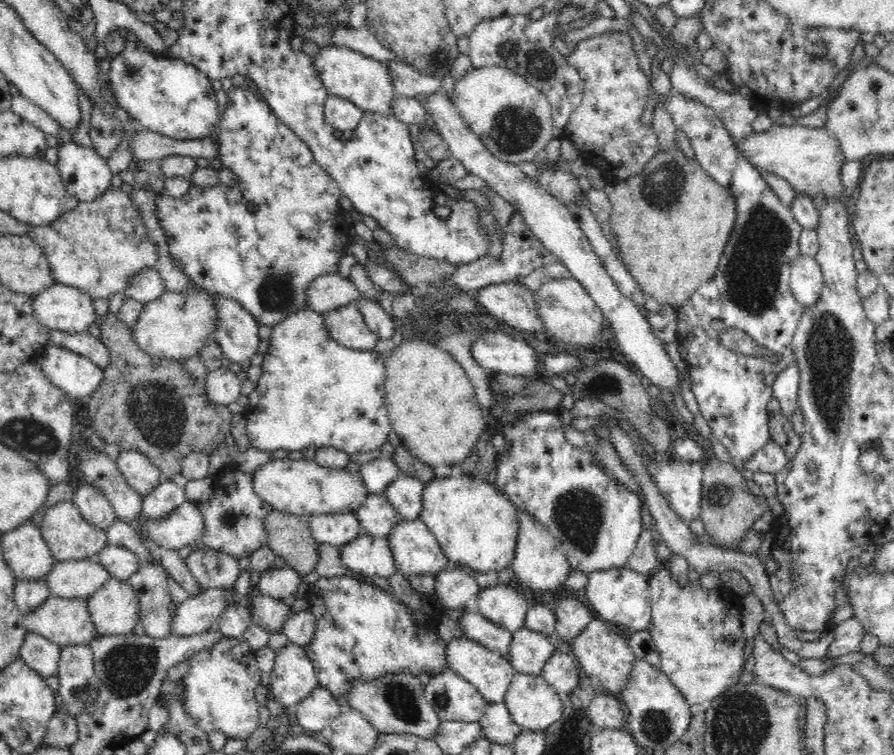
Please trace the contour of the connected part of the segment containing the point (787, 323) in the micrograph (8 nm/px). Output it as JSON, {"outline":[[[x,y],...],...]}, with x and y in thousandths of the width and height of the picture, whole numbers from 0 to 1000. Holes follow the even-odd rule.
{"outline":[[[754,115],[744,130],[742,140],[749,150],[756,170],[770,181],[774,197],[777,200],[780,216],[789,224],[790,230],[798,236],[799,241],[817,253],[824,270],[823,278],[826,278],[799,368],[786,375],[768,400],[758,408],[756,452],[763,457],[768,469],[773,515],[789,559],[795,567],[799,577],[812,592],[819,605],[818,613],[831,628],[832,634],[848,641],[855,657],[860,660],[869,654],[867,628],[834,623],[831,619],[831,612],[865,580],[859,562],[859,552],[864,548],[857,542],[860,530],[865,526],[865,517],[862,510],[855,506],[855,493],[874,494],[888,478],[885,456],[900,405],[890,397],[886,383],[884,383],[883,372],[885,347],[896,335],[894,313],[898,302],[889,290],[884,275],[874,274],[874,265],[852,236],[851,228],[842,217],[839,217],[833,207],[829,209],[828,197],[823,195],[821,183],[808,164],[806,156],[803,156],[794,142],[783,132],[767,128],[765,123]],[[819,434],[830,437],[839,444],[839,448],[849,458],[850,469],[833,470],[823,461],[812,461],[808,456],[808,440],[819,437]]]}

